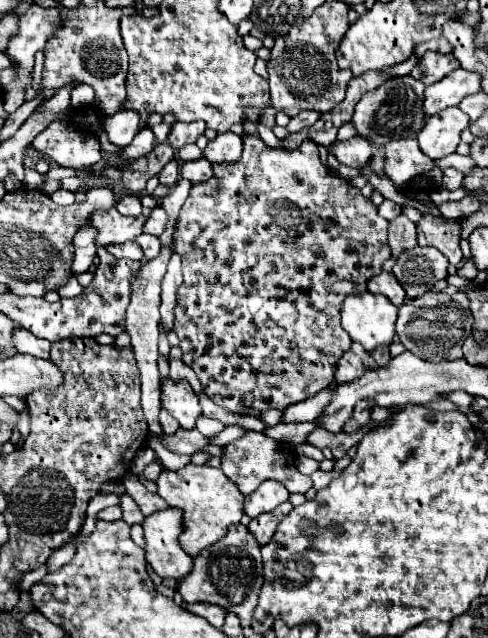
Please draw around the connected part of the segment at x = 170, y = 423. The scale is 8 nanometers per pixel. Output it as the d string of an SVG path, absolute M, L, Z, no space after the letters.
M162 408L162 412L160 412L160 424L162 424L162 428L164 428L166 434L174 434L174 432L180 428L180 426L178 426L178 420L176 420L174 416L170 416L170 412L164 410L164 408Z

